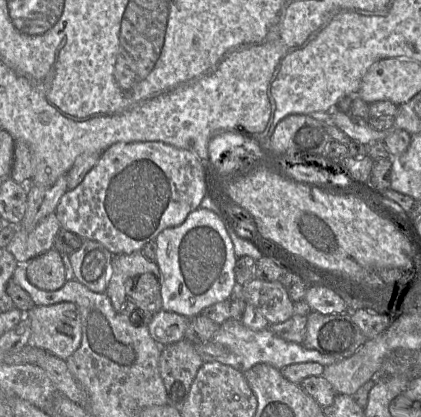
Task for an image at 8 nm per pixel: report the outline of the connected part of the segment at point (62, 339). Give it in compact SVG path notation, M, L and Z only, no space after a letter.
M73 302L34 306L28 315L31 326L30 344L67 360L82 341L79 308Z

